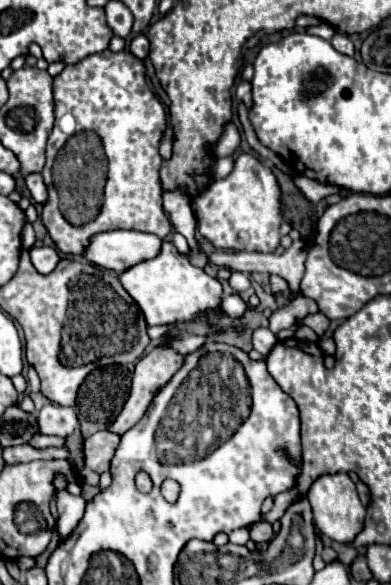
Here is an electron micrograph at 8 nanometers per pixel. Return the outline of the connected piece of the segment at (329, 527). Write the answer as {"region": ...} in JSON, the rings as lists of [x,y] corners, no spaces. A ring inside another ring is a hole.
{"region":[[[337,472],[337,474],[317,478],[307,492],[307,500],[313,508],[315,526],[327,538],[347,544],[347,542],[353,542],[355,536],[361,532],[363,518],[365,518],[365,506],[361,504],[359,496],[357,496],[357,488],[355,488],[353,480],[345,472]]]}

